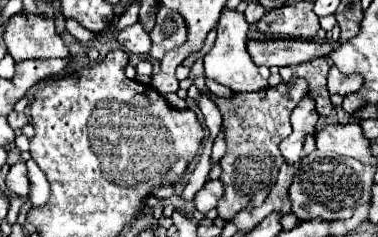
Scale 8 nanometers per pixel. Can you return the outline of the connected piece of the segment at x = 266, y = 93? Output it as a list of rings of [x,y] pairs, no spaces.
[[[296,77],[294,83],[280,83],[276,87],[266,87],[252,93],[232,93],[230,97],[208,95],[222,113],[226,139],[226,153],[220,159],[220,181],[224,183],[224,195],[218,201],[218,215],[222,219],[230,221],[242,207],[258,207],[268,197],[284,163],[278,143],[290,135],[290,113],[306,95],[306,91],[306,79]]]

